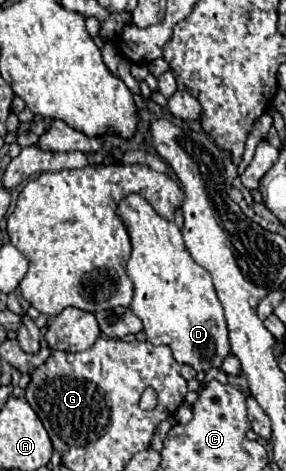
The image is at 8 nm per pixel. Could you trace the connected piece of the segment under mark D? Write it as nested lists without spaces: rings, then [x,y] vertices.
[[[138,193],[124,197],[116,213],[132,241],[132,255],[126,263],[126,273],[134,285],[130,309],[142,319],[148,341],[168,345],[178,363],[192,365],[198,373],[220,367],[224,357],[230,355],[224,311],[210,273],[190,257],[180,227],[160,217]]]

